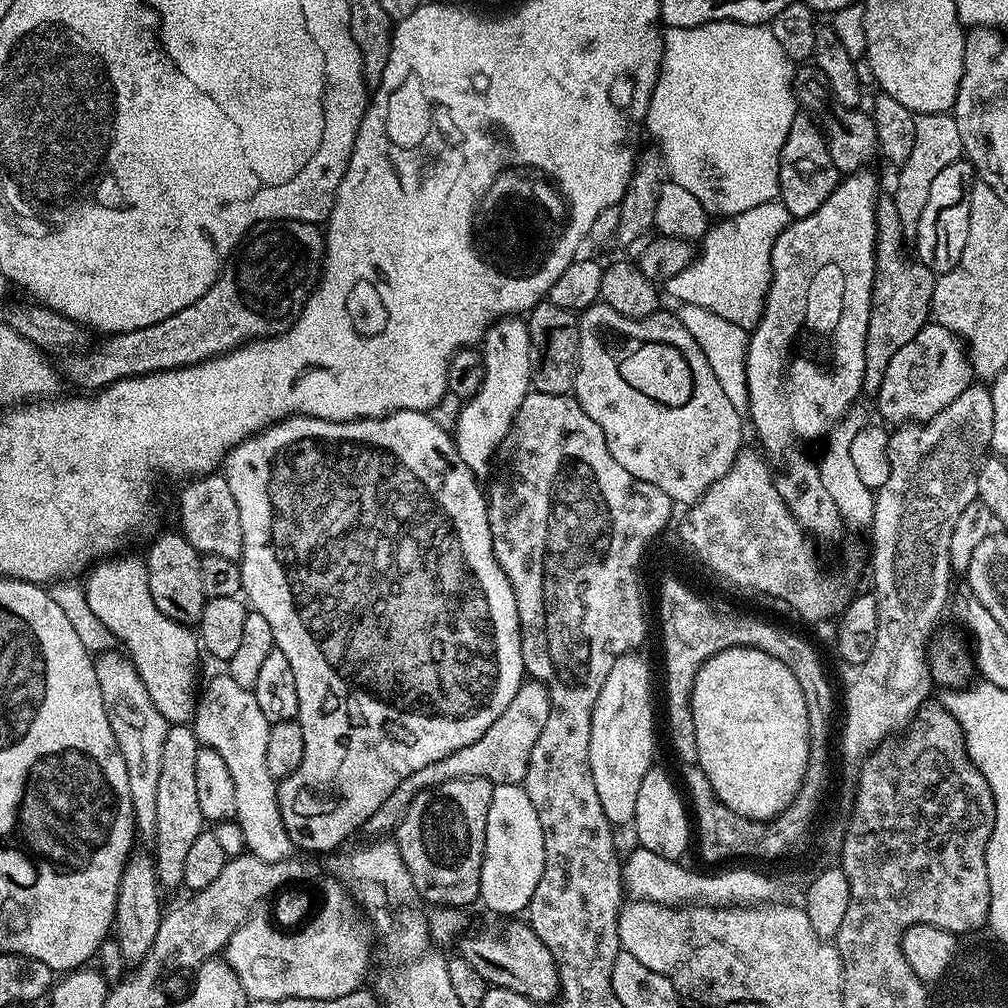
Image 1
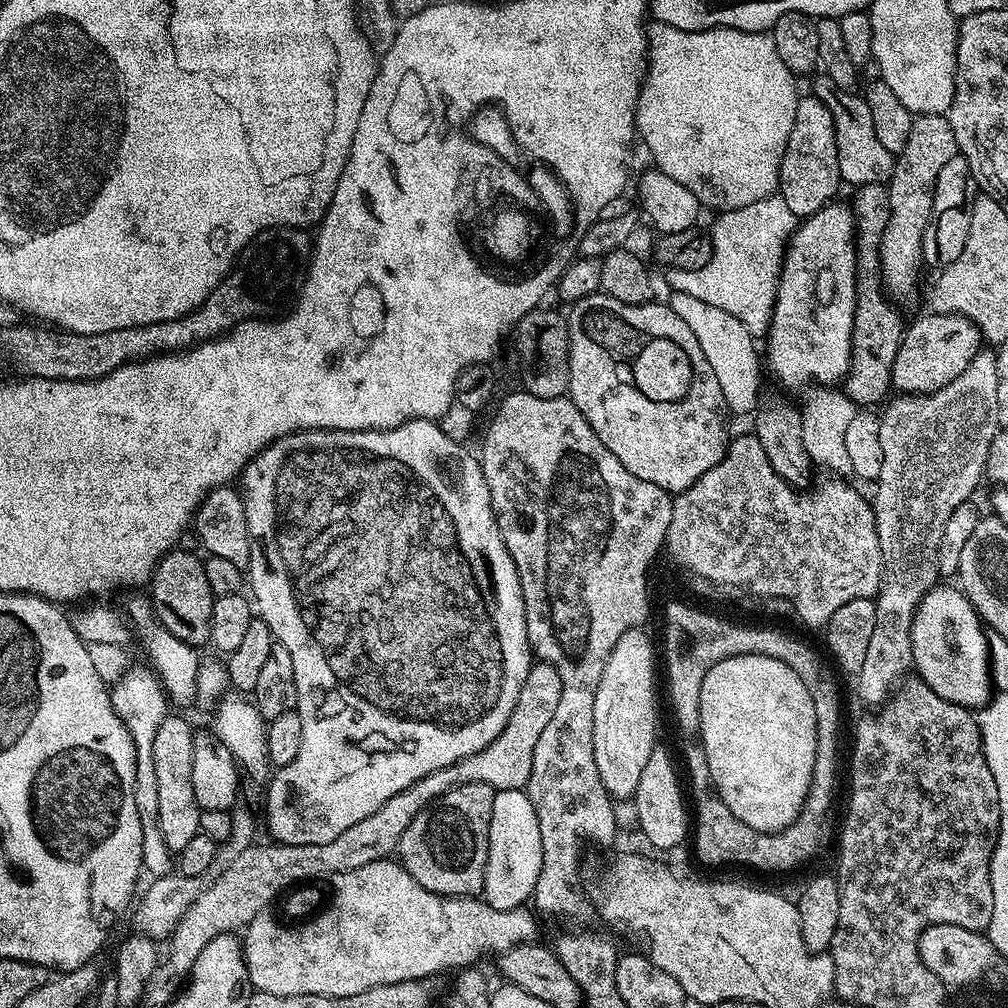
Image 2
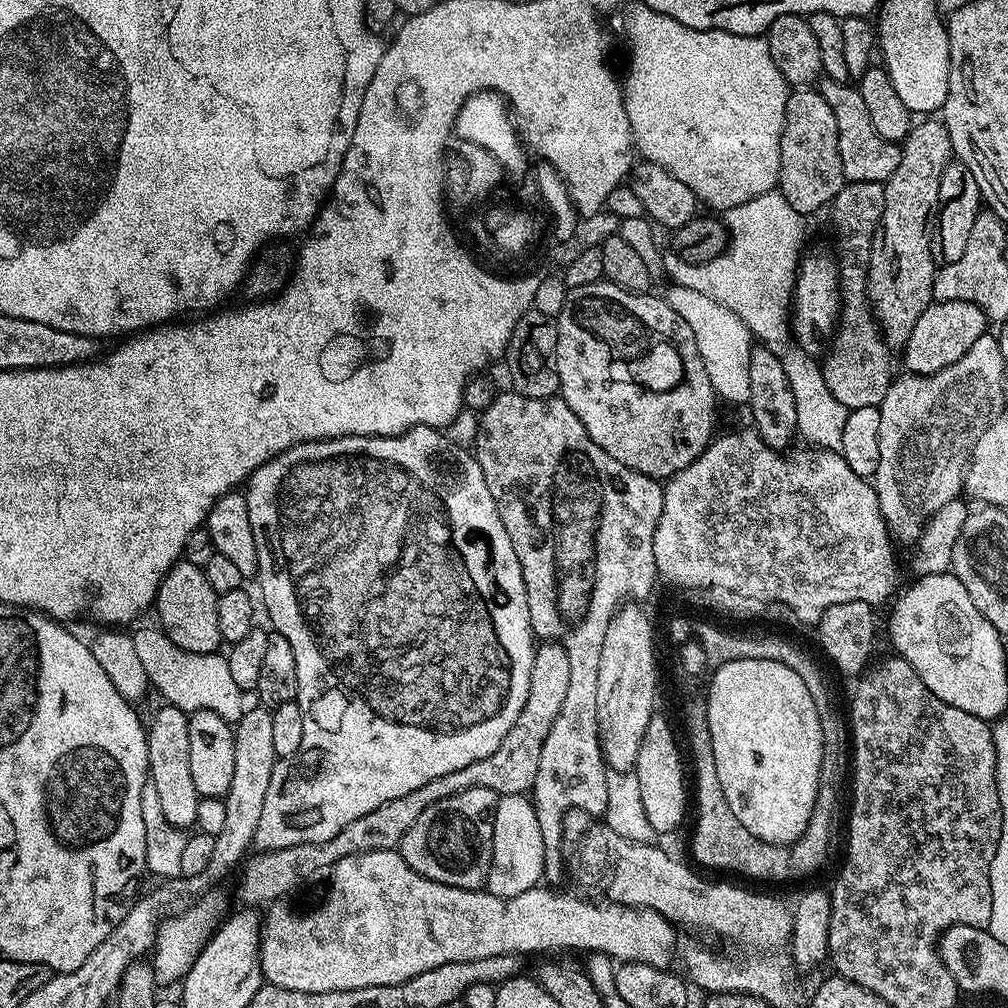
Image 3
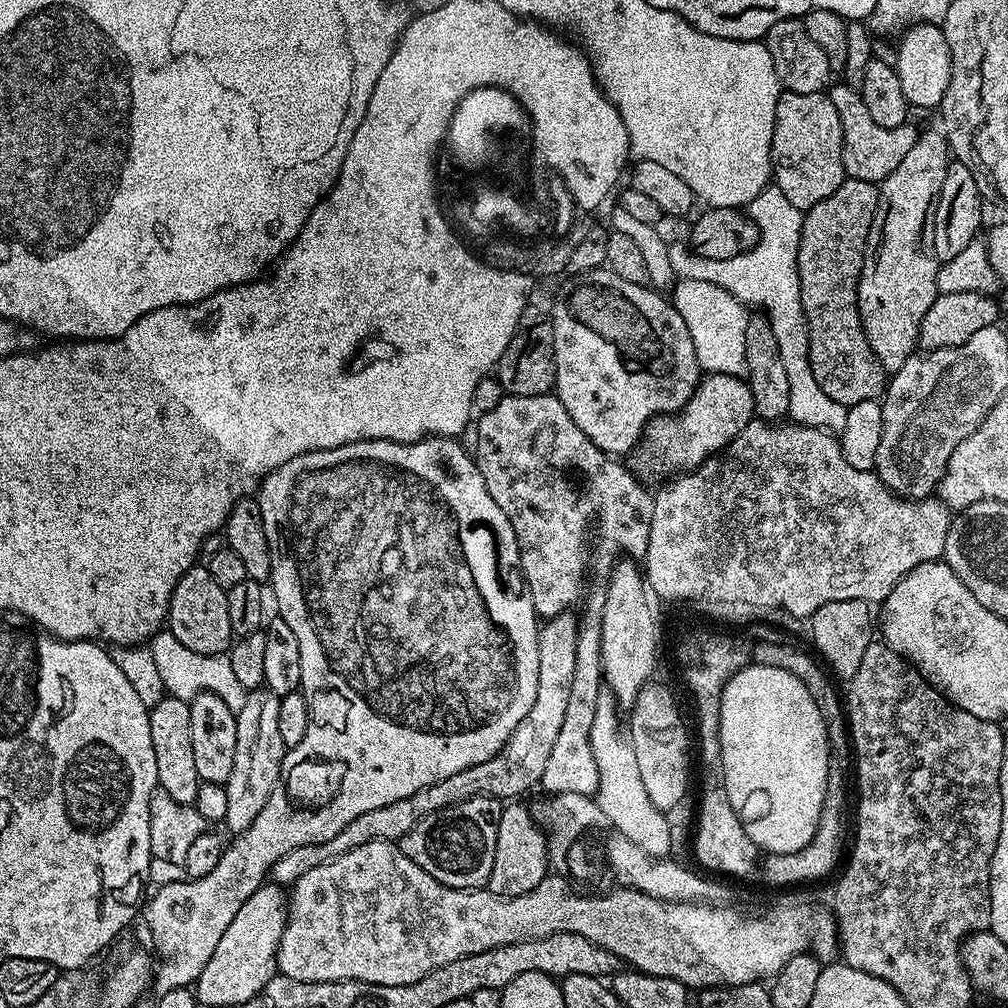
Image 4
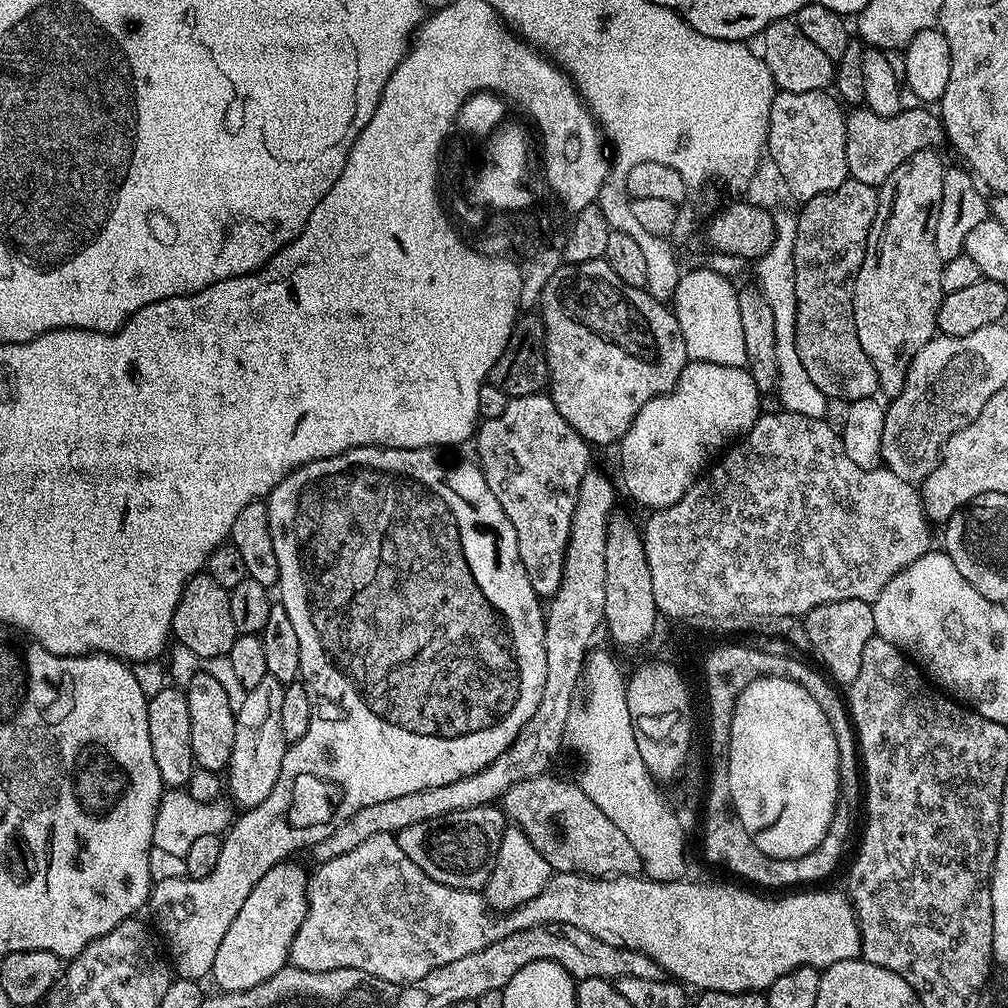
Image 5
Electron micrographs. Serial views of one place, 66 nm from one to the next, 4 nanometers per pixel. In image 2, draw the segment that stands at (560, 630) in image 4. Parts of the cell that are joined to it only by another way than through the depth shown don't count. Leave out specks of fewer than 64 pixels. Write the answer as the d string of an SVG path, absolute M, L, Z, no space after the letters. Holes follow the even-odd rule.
M543 662L533 663L526 674L526 682L522 682L520 697L506 726L488 746L478 750L478 754L470 754L450 766L442 766L442 770L434 770L434 774L426 774L426 778L418 778L418 782L406 786L406 790L398 790L394 798L386 798L386 802L382 802L374 814L362 818L362 822L354 822L354 826L342 830L342 834L331 842L268 842L265 848L253 846L242 851L234 864L198 896L177 922L166 944L168 961L165 964L163 961L162 966L157 967L148 984L147 1003L167 1005L177 995L182 981L191 973L193 962L214 938L241 931L248 921L269 907L285 888L310 878L322 878L326 874L342 874L346 870L366 866L366 862L389 859L399 849L406 826L410 826L420 811L442 794L470 782L488 784L497 792L527 789L530 770L534 770L534 750L538 747L538 738L542 738L542 730L546 730L550 718L554 718L554 710L558 710L561 698L562 678L558 670Z

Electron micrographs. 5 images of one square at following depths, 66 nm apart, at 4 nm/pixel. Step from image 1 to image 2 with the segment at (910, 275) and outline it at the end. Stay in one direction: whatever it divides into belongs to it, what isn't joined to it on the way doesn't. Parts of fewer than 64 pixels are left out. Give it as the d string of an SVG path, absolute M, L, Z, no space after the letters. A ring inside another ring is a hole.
M862 184L850 199L852 216L856 220L856 305L852 353L848 374L842 381L842 391L857 406L883 405L892 388L892 367L898 346L904 337L906 320L900 317L895 303L886 295L880 278L880 247L886 226L890 222L890 194L887 184Z

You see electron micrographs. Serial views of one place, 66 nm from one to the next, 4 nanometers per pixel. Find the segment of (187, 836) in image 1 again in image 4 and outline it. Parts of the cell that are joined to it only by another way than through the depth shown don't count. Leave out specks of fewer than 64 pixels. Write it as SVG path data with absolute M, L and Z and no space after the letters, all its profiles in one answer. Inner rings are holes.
M166 694L151 708L148 717L150 718L150 742L154 742L154 762L158 766L156 782L159 791L170 794L170 798L179 804L195 805L201 780L198 778L198 769L194 767L189 701Z

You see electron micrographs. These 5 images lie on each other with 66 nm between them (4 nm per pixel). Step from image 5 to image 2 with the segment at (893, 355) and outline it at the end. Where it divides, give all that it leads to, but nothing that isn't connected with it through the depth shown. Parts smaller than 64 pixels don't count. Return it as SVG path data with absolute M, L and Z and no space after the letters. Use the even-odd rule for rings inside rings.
M917 115L910 126L910 138L895 157L896 165L888 179L890 222L882 236L880 247L880 278L887 295L893 301L912 300L920 284L920 268L924 263L924 231L930 222L934 206L934 186L942 166L958 154L954 130L950 130L947 115Z

